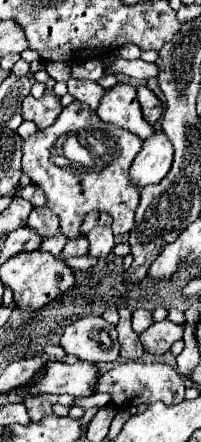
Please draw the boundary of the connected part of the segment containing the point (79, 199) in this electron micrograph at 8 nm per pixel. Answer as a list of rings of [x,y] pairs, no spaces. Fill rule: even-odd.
[[[73,101],[69,107],[61,111],[61,115],[51,127],[43,131],[35,131],[31,137],[23,141],[23,173],[27,173],[29,179],[45,191],[47,207],[59,217],[61,229],[69,239],[81,235],[79,227],[89,211],[109,213],[113,217],[115,235],[125,235],[131,231],[135,223],[133,221],[135,207],[139,205],[139,187],[135,187],[133,181],[129,179],[129,167],[135,155],[141,151],[141,145],[143,141],[137,135],[121,127],[119,131],[113,131],[113,127],[101,123],[99,117],[85,103]],[[79,131],[89,131],[89,135],[97,139],[97,149],[87,149],[93,155],[93,159],[101,161],[103,155],[111,155],[111,163],[101,161],[101,165],[97,165],[99,169],[95,169],[93,165],[93,171],[75,171],[75,169],[57,167],[55,159],[63,155],[65,137],[77,135]]]

